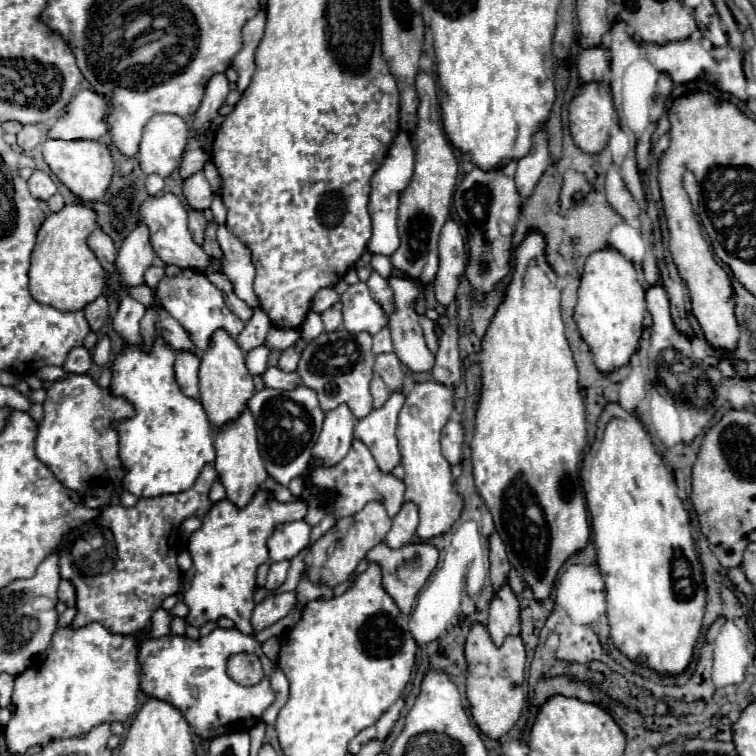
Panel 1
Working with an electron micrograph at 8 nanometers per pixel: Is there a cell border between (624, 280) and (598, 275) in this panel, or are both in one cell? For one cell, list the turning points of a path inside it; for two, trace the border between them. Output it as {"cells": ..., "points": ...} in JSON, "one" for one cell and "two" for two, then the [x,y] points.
{"cells":"one","points":[[611,280]]}

